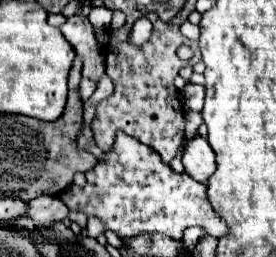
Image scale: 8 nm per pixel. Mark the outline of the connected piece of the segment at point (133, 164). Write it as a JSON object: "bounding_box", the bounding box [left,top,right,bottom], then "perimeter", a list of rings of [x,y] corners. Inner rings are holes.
{"bounding_box":[60,133,228,239],"perimeter":[[[116,133],[112,151],[104,153],[98,165],[86,173],[86,187],[78,189],[76,185],[70,185],[64,189],[64,193],[60,193],[60,199],[68,205],[70,211],[82,211],[88,217],[98,217],[104,223],[104,229],[114,231],[120,239],[138,237],[142,233],[162,233],[170,239],[182,239],[184,229],[188,227],[202,227],[206,235],[216,239],[228,235],[228,225],[220,221],[220,215],[212,209],[206,197],[206,185],[194,181],[188,173],[172,171],[172,167],[164,163],[154,149],[136,141],[136,137],[128,137],[126,133]]]}

